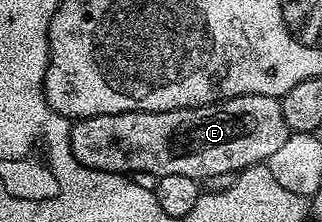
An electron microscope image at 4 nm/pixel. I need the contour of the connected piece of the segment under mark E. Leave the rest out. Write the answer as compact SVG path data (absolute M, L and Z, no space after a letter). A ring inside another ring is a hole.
M243 95L242 97L228 97L225 101L219 101L211 105L196 105L190 109L172 109L171 111L135 111L134 113L97 113L94 117L82 117L72 122L69 131L71 151L79 163L83 163L92 169L107 171L108 173L120 173L122 175L141 175L137 173L150 173L153 179L166 177L167 175L187 175L204 179L204 177L225 177L236 175L244 169L250 169L253 165L265 163L269 156L274 154L283 143L287 142L291 130L287 127L287 119L283 119L281 102L278 98L267 95Z

